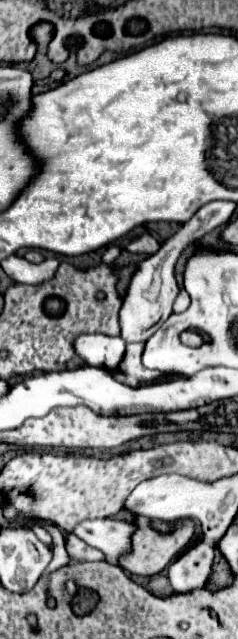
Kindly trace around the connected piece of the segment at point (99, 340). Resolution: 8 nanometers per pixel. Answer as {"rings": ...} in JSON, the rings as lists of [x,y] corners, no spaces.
{"rings":[[[80,334],[74,340],[74,350],[90,366],[116,370],[120,364],[120,358],[124,356],[126,344],[120,336]]]}

